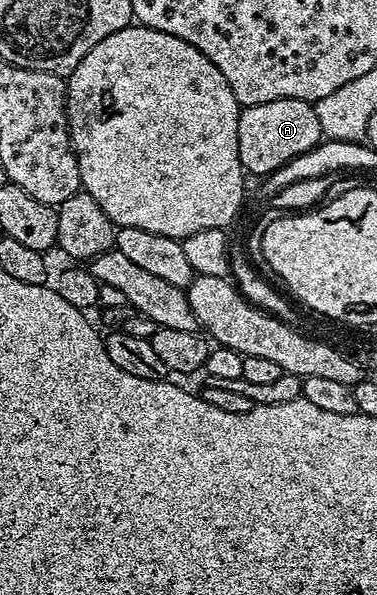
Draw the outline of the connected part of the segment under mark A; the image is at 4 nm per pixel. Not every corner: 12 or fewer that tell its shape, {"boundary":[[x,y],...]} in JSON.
{"boundary":[[312,103],[244,106],[237,152],[266,176],[319,145]]}

